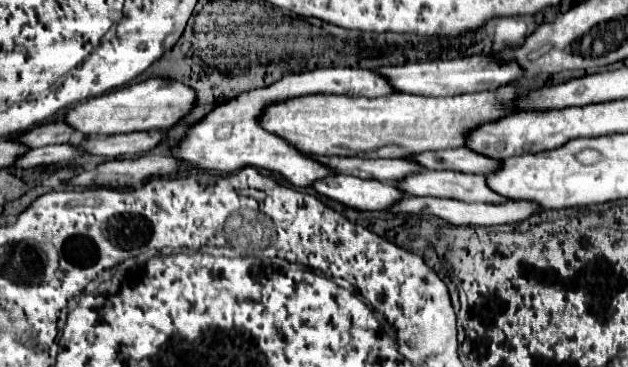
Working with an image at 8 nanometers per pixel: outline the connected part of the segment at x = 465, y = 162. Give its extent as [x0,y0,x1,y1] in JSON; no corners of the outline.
[414,147,502,175]

